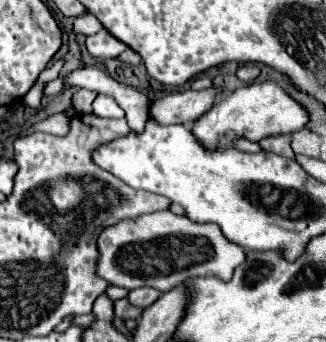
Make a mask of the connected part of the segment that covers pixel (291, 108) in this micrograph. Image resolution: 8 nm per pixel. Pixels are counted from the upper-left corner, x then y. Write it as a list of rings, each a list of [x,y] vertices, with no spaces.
[[[255,82],[237,88],[219,100],[207,114],[203,114],[203,118],[197,118],[197,122],[191,126],[191,132],[199,144],[207,146],[207,150],[223,150],[233,146],[231,138],[235,138],[235,134],[239,134],[239,138],[245,136],[251,142],[259,142],[269,136],[293,134],[295,130],[301,130],[307,120],[307,112],[275,82]]]

